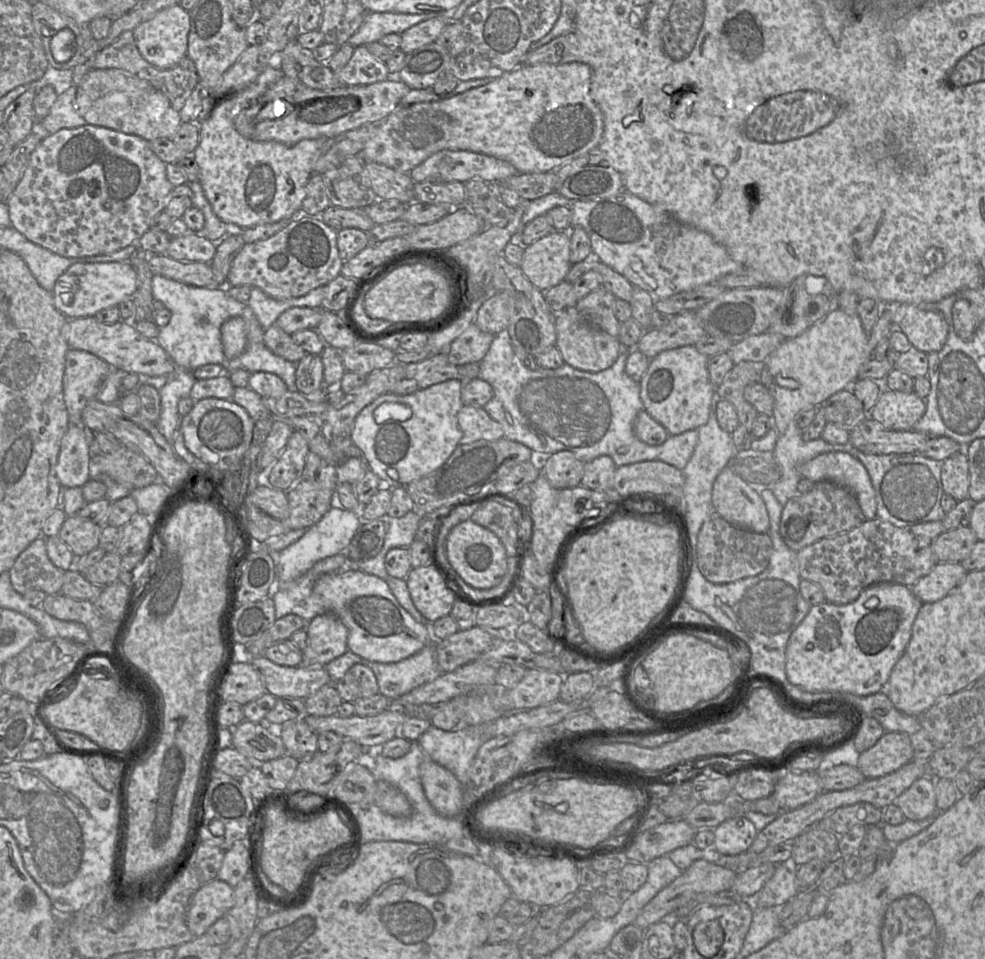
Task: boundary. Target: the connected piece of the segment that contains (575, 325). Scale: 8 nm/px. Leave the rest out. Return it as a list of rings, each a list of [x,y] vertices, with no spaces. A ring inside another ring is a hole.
[[[569,307],[556,314],[556,346],[565,363],[587,371],[599,372],[611,367],[624,350],[618,337],[613,337],[586,321],[575,307]]]

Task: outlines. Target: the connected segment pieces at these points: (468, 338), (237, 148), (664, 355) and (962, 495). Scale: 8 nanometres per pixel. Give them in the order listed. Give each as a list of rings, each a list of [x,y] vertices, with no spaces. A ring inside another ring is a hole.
[[[471,323],[450,345],[447,354],[449,362],[454,365],[475,363],[484,358],[495,335],[480,330]]]
[[[276,59],[246,88],[220,100],[200,124],[200,142],[193,157],[200,169],[199,183],[214,213],[233,230],[274,223],[301,213],[306,184],[313,175],[327,137],[303,139],[294,145],[255,141],[238,133],[234,119],[284,76]]]
[[[691,345],[662,351],[650,360],[640,381],[640,397],[644,409],[670,436],[698,429],[707,423],[716,399],[716,388],[709,379],[708,360],[709,357]]]
[[[965,449],[942,461],[941,481],[945,494],[961,501],[969,498],[969,464]]]

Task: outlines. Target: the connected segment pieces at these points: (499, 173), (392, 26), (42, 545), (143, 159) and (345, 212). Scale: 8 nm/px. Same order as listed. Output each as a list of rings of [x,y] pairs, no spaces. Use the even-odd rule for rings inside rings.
[[[441,150],[425,161],[417,165],[409,172],[409,176],[415,182],[449,183],[452,181],[467,182],[473,178],[481,178],[486,183],[492,181],[501,182],[518,174],[517,169],[507,161],[493,156],[467,150]]]
[[[367,12],[359,29],[348,39],[353,47],[367,45],[388,34],[402,34],[408,28],[438,15],[434,12],[422,14],[396,12]]]
[[[43,536],[35,539],[17,557],[8,572],[13,588],[21,595],[25,595],[31,590],[41,590],[47,595],[61,593],[65,571],[57,568],[49,559],[46,549],[46,539]]]
[[[86,124],[77,128],[61,129],[52,135],[45,135],[32,153],[26,170],[7,204],[11,226],[23,234],[28,240],[60,256],[81,258],[111,254],[129,245],[137,246],[140,238],[151,228],[155,217],[164,210],[167,197],[173,188],[174,186],[167,178],[166,163],[151,150],[149,141],[137,135]]]
[[[330,205],[322,212],[320,218],[336,231],[358,228],[369,232],[375,226],[365,208],[342,208]]]

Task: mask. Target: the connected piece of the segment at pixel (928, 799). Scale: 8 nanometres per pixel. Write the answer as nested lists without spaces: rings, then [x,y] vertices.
[[[923,776],[921,778],[918,778],[916,781],[912,783],[912,785],[908,789],[906,789],[901,795],[899,795],[895,799],[893,804],[897,805],[901,809],[906,819],[918,821],[918,820],[923,820],[925,818],[928,818],[936,813],[937,806],[936,806],[934,779],[941,779],[941,778],[934,778],[933,776]]]

